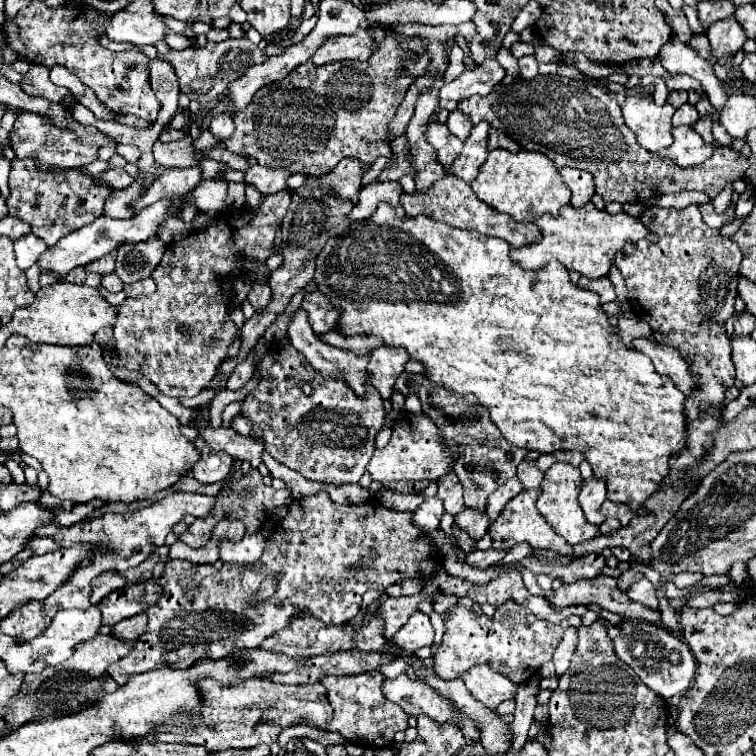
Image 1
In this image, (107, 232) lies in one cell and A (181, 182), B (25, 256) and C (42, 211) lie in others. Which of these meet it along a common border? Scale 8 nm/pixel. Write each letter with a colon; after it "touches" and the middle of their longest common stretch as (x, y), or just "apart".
A: touches (155, 202)
B: touches (41, 254)
C: touches (75, 230)

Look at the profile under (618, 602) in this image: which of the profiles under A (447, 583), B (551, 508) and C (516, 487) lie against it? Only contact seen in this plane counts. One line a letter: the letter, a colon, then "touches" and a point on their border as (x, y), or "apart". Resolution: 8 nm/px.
A: touches (564, 607)
B: apart
C: apart

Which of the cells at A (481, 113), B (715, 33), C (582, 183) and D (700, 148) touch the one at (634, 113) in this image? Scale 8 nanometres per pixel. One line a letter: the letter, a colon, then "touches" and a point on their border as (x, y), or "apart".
A: touches (633, 132)
B: apart
C: apart
D: touches (668, 145)

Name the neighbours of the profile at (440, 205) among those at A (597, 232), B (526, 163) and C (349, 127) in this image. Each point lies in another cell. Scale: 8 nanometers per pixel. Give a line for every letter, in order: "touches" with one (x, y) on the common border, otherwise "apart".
A: touches (533, 242)
B: touches (495, 209)
C: apart

